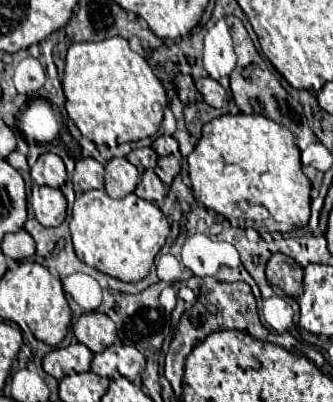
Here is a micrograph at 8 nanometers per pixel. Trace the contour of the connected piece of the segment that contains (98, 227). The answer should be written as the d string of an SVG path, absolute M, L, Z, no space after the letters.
M90 190L72 206L70 234L76 256L82 262L122 282L138 282L148 276L154 256L170 234L170 224L156 204L142 200L136 194L114 200L104 190Z

